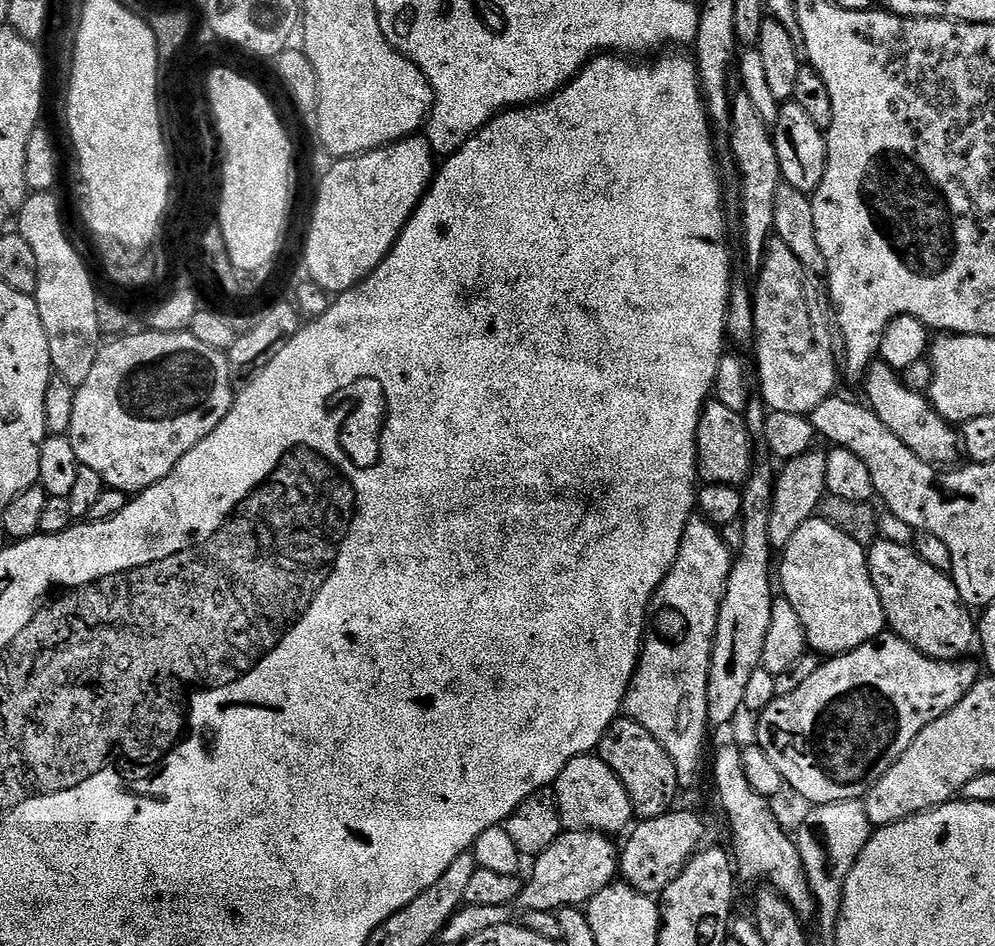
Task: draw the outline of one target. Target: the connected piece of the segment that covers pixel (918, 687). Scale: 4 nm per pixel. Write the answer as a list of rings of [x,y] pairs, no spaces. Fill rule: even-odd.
[[[885,630],[870,642],[866,642],[854,650],[825,659],[820,668],[814,670],[814,674],[810,674],[810,678],[806,678],[806,682],[802,682],[802,686],[798,686],[798,690],[771,700],[759,713],[760,721],[756,724],[755,743],[759,744],[762,750],[766,750],[770,762],[774,762],[778,774],[782,774],[785,785],[789,789],[793,788],[802,799],[809,800],[809,805],[833,804],[835,800],[860,800],[868,795],[868,791],[878,782],[878,778],[882,778],[882,774],[886,774],[886,770],[890,770],[890,766],[894,766],[894,762],[898,762],[898,758],[902,758],[906,746],[910,746],[910,742],[914,742],[914,738],[918,738],[918,734],[922,734],[922,730],[926,730],[926,726],[930,726],[930,722],[942,718],[942,714],[946,714],[951,708],[958,706],[958,702],[962,702],[966,693],[975,686],[978,673],[976,673],[975,666],[968,663],[967,659],[935,660],[919,652],[910,642],[906,642],[895,632]]]

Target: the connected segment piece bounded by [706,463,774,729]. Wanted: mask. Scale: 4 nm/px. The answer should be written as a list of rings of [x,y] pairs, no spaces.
[[[757,463],[753,467],[752,475],[749,476],[747,484],[742,488],[742,514],[740,518],[744,519],[743,525],[743,545],[740,550],[734,554],[732,562],[732,569],[728,575],[728,581],[724,587],[724,597],[720,603],[720,613],[718,614],[718,626],[716,627],[716,633],[714,634],[714,642],[712,643],[712,661],[710,662],[710,674],[708,675],[708,689],[706,690],[706,702],[708,703],[708,722],[713,729],[724,728],[736,715],[739,714],[740,708],[745,707],[744,699],[746,698],[746,690],[750,683],[750,677],[754,674],[754,670],[758,670],[762,666],[762,650],[766,643],[766,633],[770,630],[770,610],[772,609],[772,601],[774,599],[774,593],[772,591],[772,582],[774,579],[774,549],[770,542],[770,510],[772,509],[772,503],[774,502],[774,471],[768,464]]]

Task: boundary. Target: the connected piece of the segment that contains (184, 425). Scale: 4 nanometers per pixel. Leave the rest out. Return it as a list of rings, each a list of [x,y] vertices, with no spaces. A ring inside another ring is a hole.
[[[140,330],[135,335],[121,336],[108,343],[101,347],[98,358],[94,362],[94,370],[90,370],[90,378],[86,378],[84,385],[76,389],[74,418],[70,418],[70,430],[67,437],[74,446],[79,463],[83,467],[94,470],[94,474],[102,477],[107,487],[117,488],[119,492],[139,494],[157,484],[162,478],[166,478],[170,474],[170,470],[174,470],[174,466],[178,466],[178,462],[182,462],[182,458],[186,458],[186,454],[190,454],[190,450],[194,450],[194,446],[198,446],[198,442],[202,442],[202,438],[210,435],[222,422],[222,418],[226,418],[226,414],[232,411],[234,399],[232,375],[234,375],[234,369],[229,364],[225,353],[198,342],[198,338],[194,338],[191,331],[154,332],[145,330],[143,332]]]

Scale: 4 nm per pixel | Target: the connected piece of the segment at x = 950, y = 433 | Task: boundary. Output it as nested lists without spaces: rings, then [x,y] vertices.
[[[874,362],[868,367],[863,377],[864,392],[868,395],[867,407],[872,409],[882,422],[886,422],[886,430],[898,434],[918,458],[937,466],[952,466],[957,463],[956,452],[961,451],[962,440],[957,429],[948,421],[943,420],[936,409],[932,407],[932,401],[923,392],[915,392],[908,389],[901,380],[901,373],[891,368],[889,364]]]

